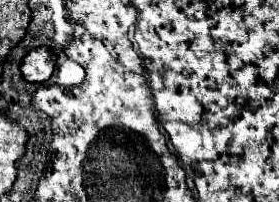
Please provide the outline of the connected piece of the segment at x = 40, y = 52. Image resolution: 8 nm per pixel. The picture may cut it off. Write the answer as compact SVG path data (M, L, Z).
M47 45L31 49L23 63L21 63L21 73L25 77L25 81L31 83L45 83L51 79L53 69L57 65L57 57L51 53L51 49Z

